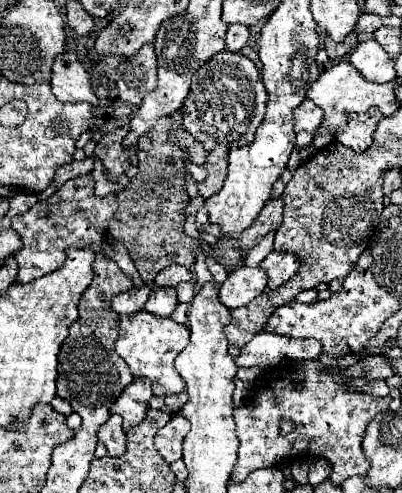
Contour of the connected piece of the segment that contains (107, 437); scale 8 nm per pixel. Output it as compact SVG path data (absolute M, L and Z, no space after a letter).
M111 415L105 425L97 431L99 441L107 447L107 453L111 457L121 457L125 453L125 431L123 431L123 421L117 415Z

